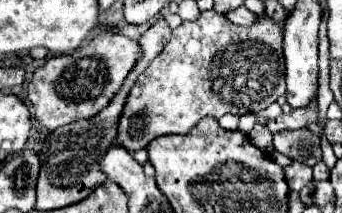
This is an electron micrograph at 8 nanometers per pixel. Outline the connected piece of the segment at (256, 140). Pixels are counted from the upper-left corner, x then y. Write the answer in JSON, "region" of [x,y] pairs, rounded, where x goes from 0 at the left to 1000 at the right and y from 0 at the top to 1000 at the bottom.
{"region":[[[746,577],[746,596],[722,624],[722,643],[734,653],[734,671],[757,700],[769,700],[775,718],[792,718],[798,690],[792,690],[792,615],[775,606],[769,577]]]}

